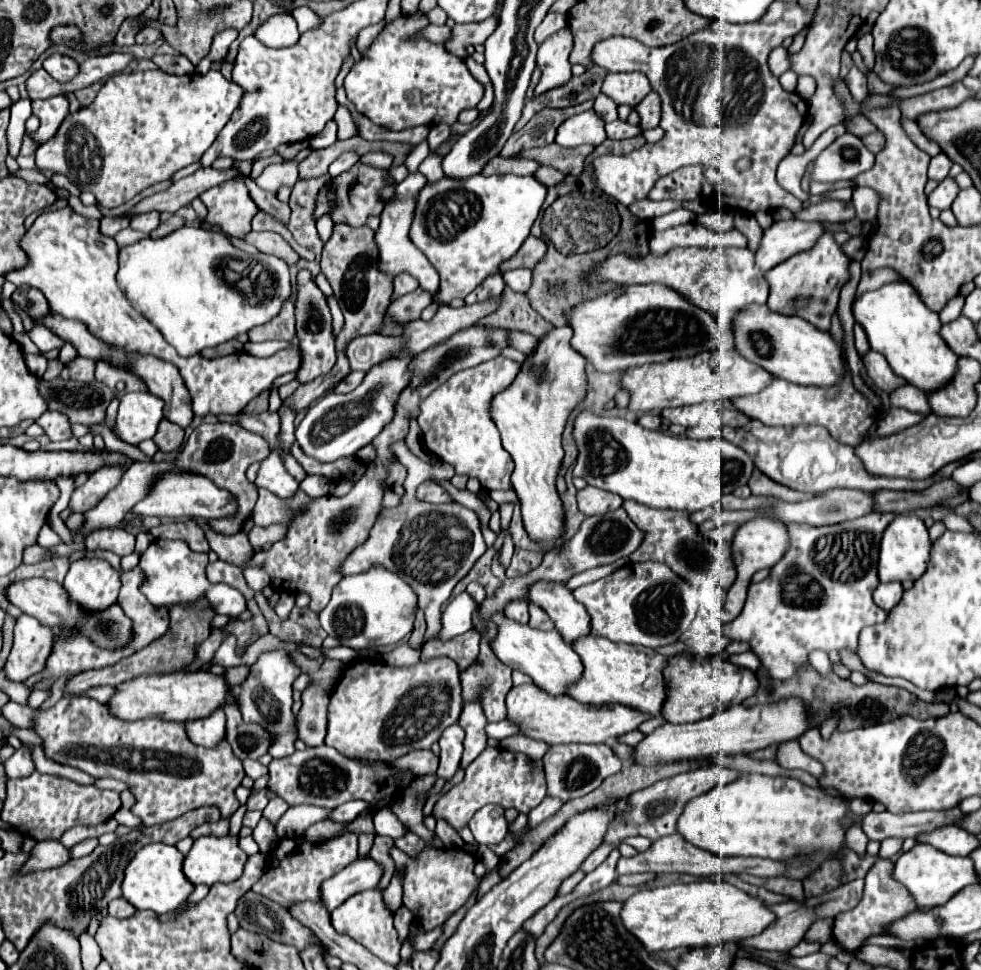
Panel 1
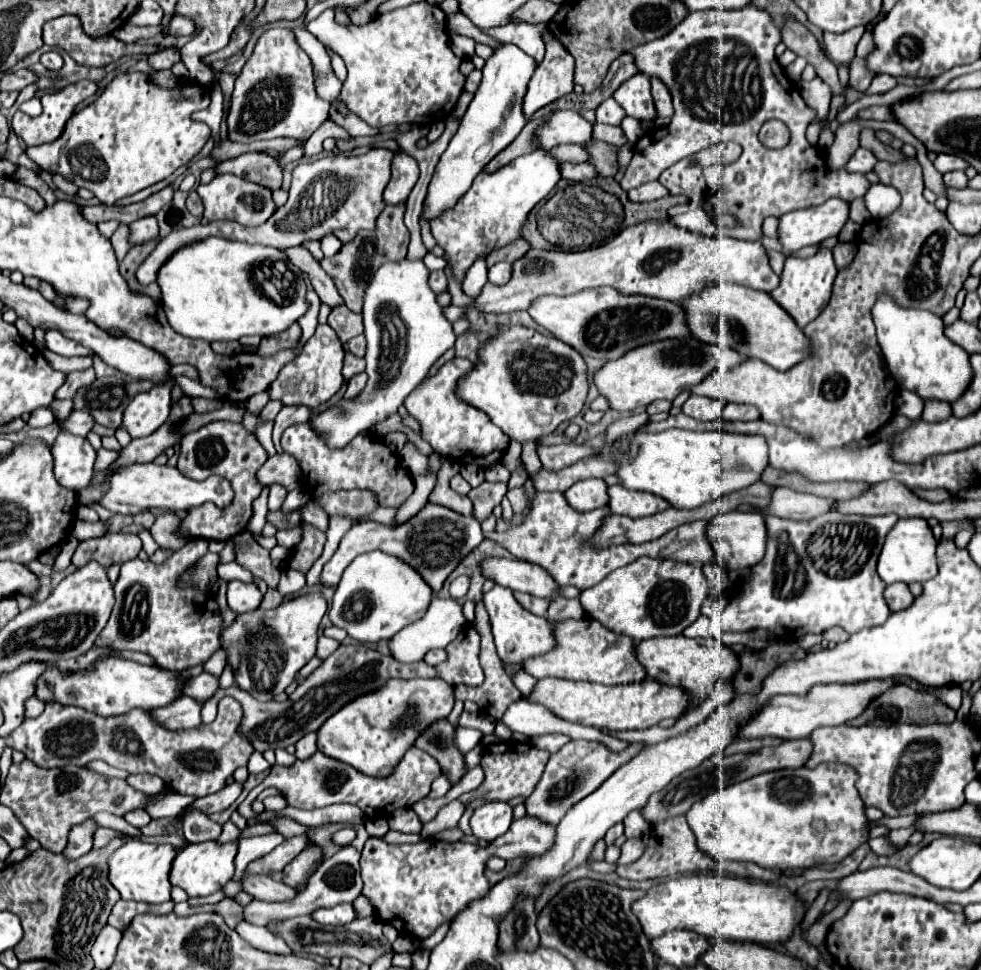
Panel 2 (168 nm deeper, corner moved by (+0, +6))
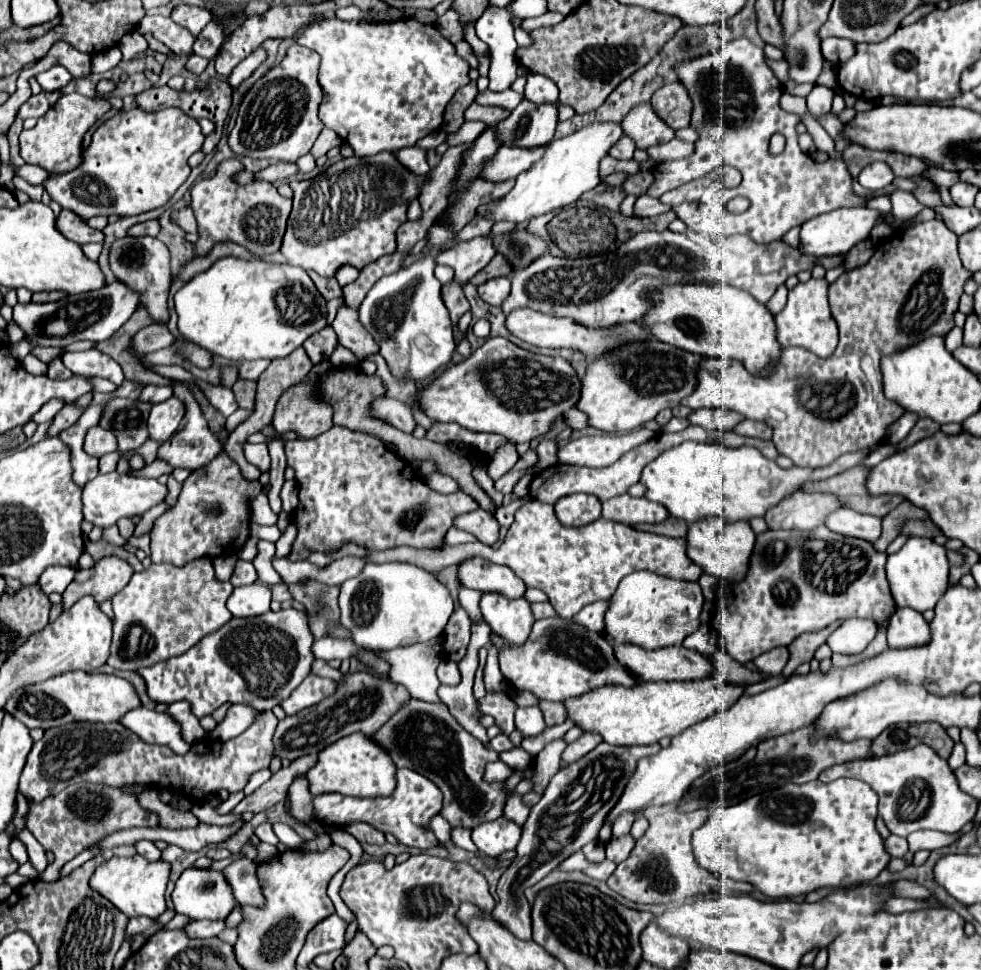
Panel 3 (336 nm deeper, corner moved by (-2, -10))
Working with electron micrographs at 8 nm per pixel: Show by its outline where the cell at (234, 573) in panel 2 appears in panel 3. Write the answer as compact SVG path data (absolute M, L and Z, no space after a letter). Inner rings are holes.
M239 558L229 582L231 582L233 586L245 586L245 584L251 584L251 582L255 582L255 580L257 580L255 566L253 566L251 562L245 562L245 560Z

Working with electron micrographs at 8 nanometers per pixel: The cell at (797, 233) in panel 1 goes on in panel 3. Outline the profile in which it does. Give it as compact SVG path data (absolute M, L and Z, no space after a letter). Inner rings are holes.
M863 206L863 208L837 208L833 212L827 212L825 216L815 216L813 220L807 220L801 228L801 250L807 254L813 254L813 256L845 254L857 242L869 238L879 216L881 216L879 210L871 210L867 206Z

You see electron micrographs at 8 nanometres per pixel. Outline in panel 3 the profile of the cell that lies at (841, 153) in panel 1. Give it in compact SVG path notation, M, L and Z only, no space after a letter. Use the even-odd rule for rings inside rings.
M873 162L873 164L865 166L861 170L861 174L857 176L859 184L867 190L883 190L885 186L889 186L893 182L893 178L895 178L895 174L889 168L889 164L885 164L885 162Z

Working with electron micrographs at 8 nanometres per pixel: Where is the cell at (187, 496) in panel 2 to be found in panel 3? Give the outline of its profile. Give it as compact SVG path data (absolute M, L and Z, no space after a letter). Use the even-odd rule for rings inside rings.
M117 472L99 474L95 480L85 484L83 488L83 518L89 520L93 526L113 526L117 520L125 516L141 516L151 506L163 502L167 498L167 486L159 484L155 478L139 478L139 476L121 476Z

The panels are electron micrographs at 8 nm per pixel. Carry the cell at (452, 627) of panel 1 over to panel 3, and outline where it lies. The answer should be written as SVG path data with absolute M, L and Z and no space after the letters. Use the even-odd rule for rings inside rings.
M441 638L407 648L395 648L383 652L381 656L391 664L391 680L395 684L403 684L411 698L423 702L441 702L437 696L439 680L435 676L439 662L443 660Z

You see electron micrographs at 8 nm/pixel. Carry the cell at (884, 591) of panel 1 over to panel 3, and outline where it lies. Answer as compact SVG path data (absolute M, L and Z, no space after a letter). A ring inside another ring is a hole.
M899 608L887 628L887 644L893 650L929 644L929 624L919 612Z

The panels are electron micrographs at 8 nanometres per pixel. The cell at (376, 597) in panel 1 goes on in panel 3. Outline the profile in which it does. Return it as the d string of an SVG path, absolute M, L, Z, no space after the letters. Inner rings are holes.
M407 562L365 564L365 568L341 584L341 624L353 634L353 642L371 650L393 650L417 642L429 642L447 626L453 614L453 598L435 574Z

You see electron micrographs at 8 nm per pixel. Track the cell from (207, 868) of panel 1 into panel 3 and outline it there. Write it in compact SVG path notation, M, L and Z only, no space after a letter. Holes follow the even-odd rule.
M187 868L181 878L175 884L175 890L171 894L171 900L175 904L177 914L185 914L191 920L225 920L231 910L237 906L237 900L233 898L233 890L229 888L225 876L215 870L199 870L199 868Z

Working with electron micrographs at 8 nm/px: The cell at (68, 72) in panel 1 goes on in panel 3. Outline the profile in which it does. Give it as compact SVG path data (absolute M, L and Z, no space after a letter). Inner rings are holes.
M53 66L53 68L37 74L37 82L41 88L45 88L45 92L61 90L63 86L69 84L69 80L71 80L71 74L63 66Z

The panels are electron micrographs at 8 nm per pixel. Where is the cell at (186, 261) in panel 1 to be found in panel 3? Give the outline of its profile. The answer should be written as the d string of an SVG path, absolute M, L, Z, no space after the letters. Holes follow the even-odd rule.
M235 256L221 258L209 270L193 276L175 294L175 310L179 314L179 332L185 338L211 354L241 362L257 358L285 358L309 336L329 326L325 298L317 292L305 270L263 260L241 260ZM285 284L301 284L313 296L313 302L305 302L303 312L295 312L295 324L283 322L281 310L273 304L273 296L277 296Z

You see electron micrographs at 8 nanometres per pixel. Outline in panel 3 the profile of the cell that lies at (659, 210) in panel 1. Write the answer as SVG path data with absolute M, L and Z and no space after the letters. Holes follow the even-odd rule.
M641 196L635 202L635 214L643 216L643 218L645 216L657 216L657 214L663 214L669 210L671 210L669 204L663 204L659 198L653 198L653 196Z

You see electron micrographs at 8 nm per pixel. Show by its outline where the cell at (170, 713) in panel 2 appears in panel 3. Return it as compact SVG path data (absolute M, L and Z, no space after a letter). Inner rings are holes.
M141 706L135 708L133 712L127 712L119 722L133 734L137 734L143 742L165 744L177 754L185 754L191 748L189 744L183 742L179 734L179 724L169 714L147 710Z

